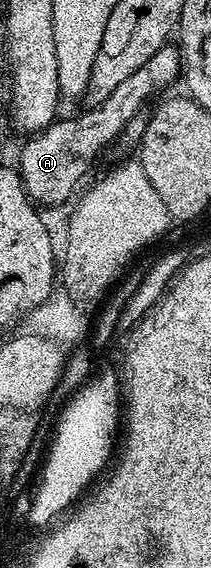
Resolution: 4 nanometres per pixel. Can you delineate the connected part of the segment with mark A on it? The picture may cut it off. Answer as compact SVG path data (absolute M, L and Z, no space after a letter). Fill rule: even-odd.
M168 45L162 47L157 53L153 53L153 57L149 57L149 61L145 61L145 65L141 65L141 69L137 69L137 73L125 77L125 81L121 81L121 85L117 85L117 89L113 89L113 93L109 93L109 97L101 104L100 107L92 107L83 109L76 119L56 118L54 123L43 131L37 131L34 135L26 140L27 144L19 151L19 163L17 162L17 170L19 176L23 178L23 184L27 190L27 196L31 198L31 202L43 207L59 207L75 190L79 187L79 182L87 175L87 170L95 163L95 158L110 145L114 139L118 140L123 134L123 130L127 124L144 110L147 99L154 97L158 91L163 91L171 82L178 80L181 75L181 60L178 50L174 46Z

